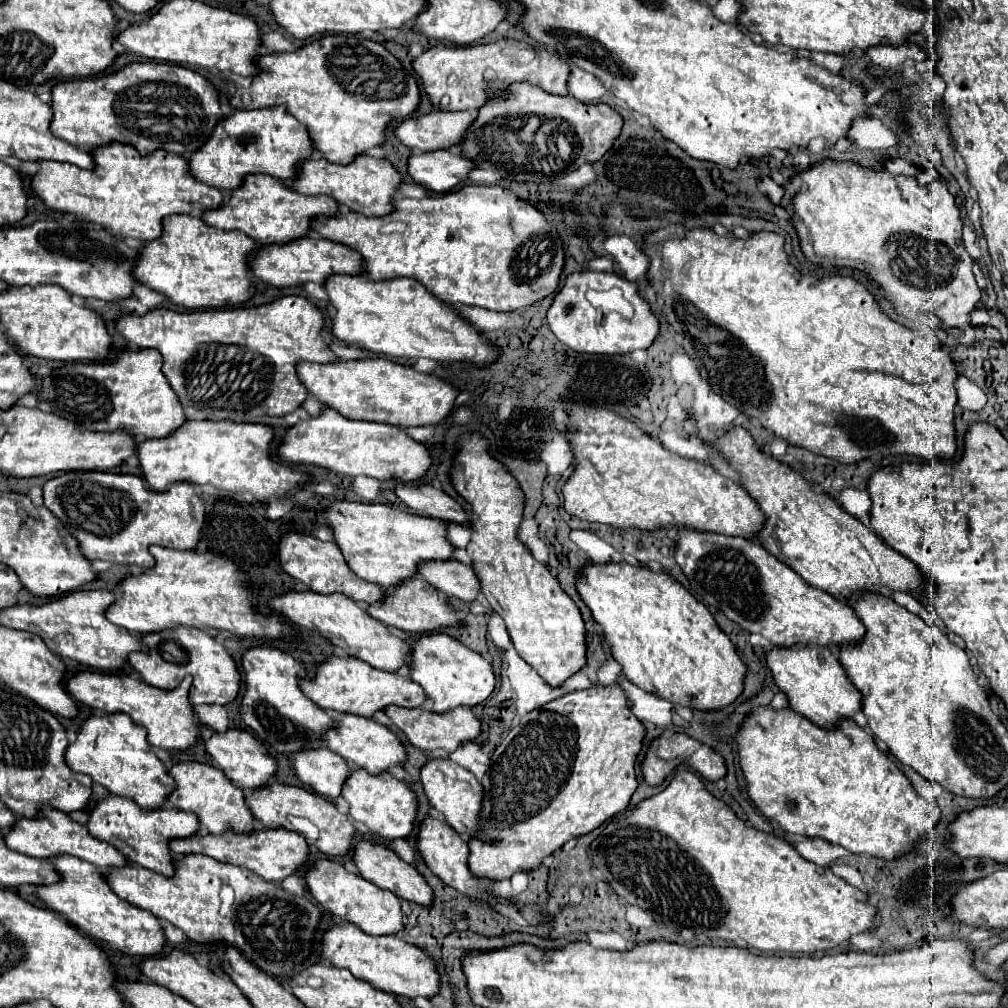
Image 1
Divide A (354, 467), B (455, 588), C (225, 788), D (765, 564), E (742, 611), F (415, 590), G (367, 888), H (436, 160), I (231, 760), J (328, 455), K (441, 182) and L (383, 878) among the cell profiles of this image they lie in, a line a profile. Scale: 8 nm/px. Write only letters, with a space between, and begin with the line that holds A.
A J
B
C
D E
F
G
H K
I
L

